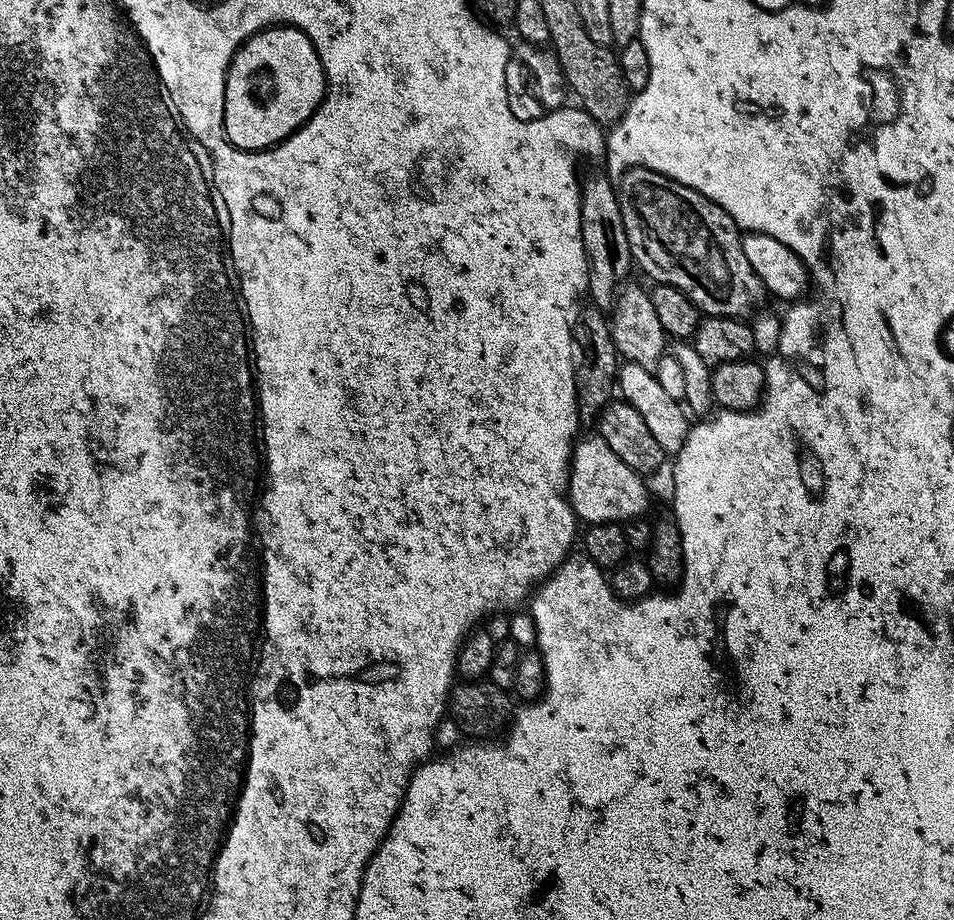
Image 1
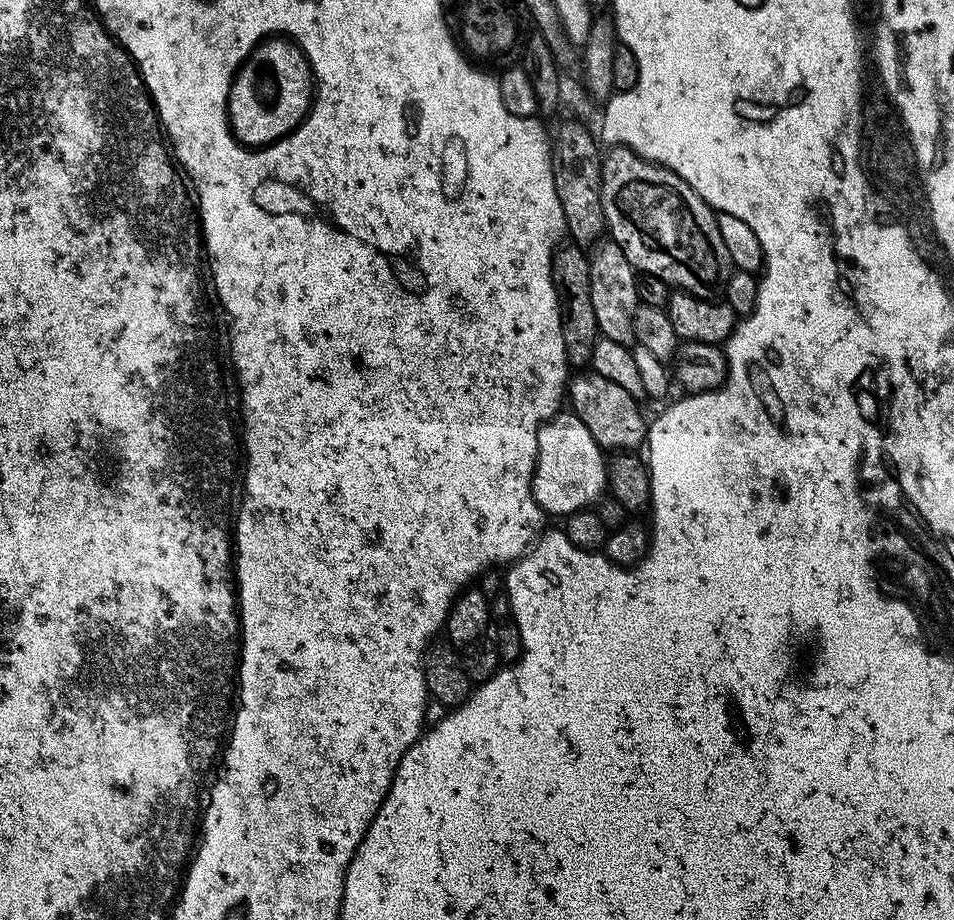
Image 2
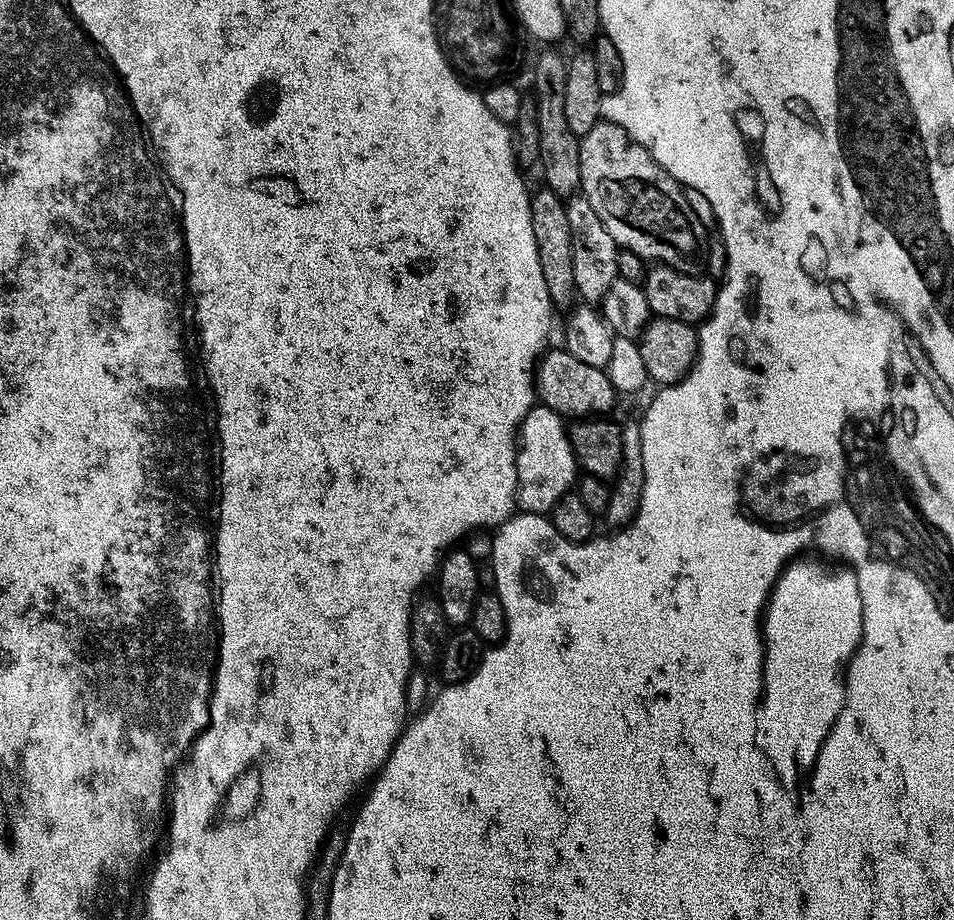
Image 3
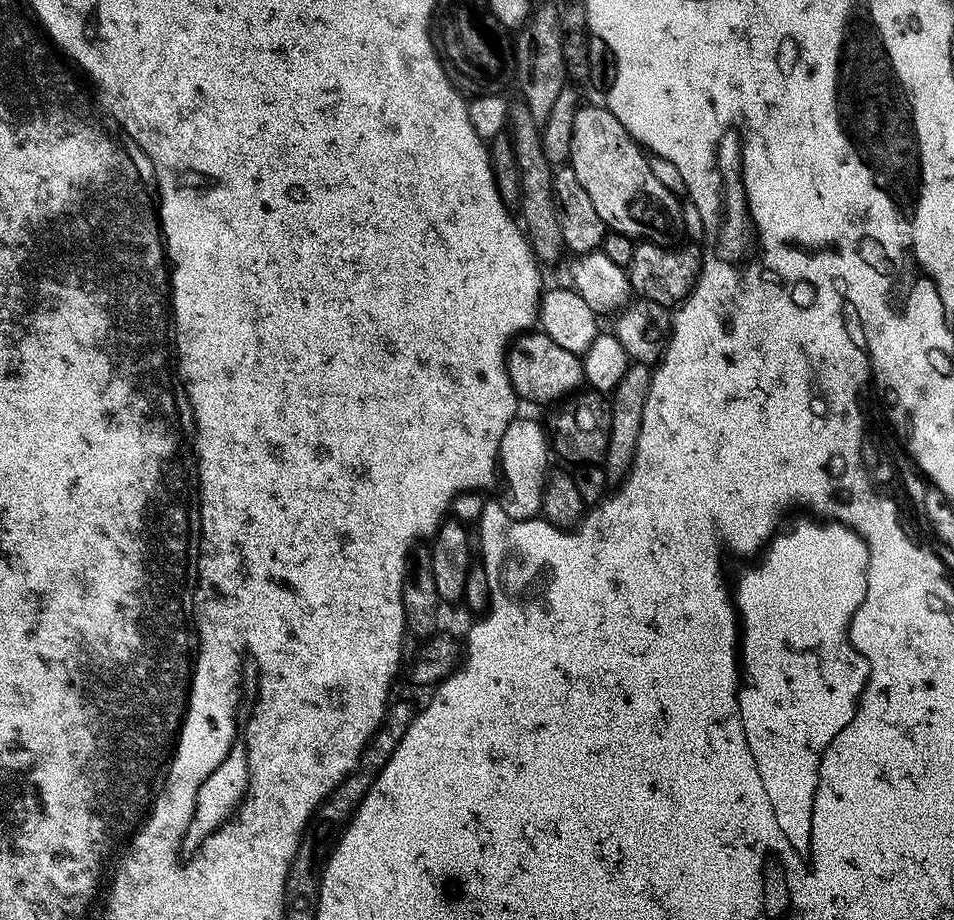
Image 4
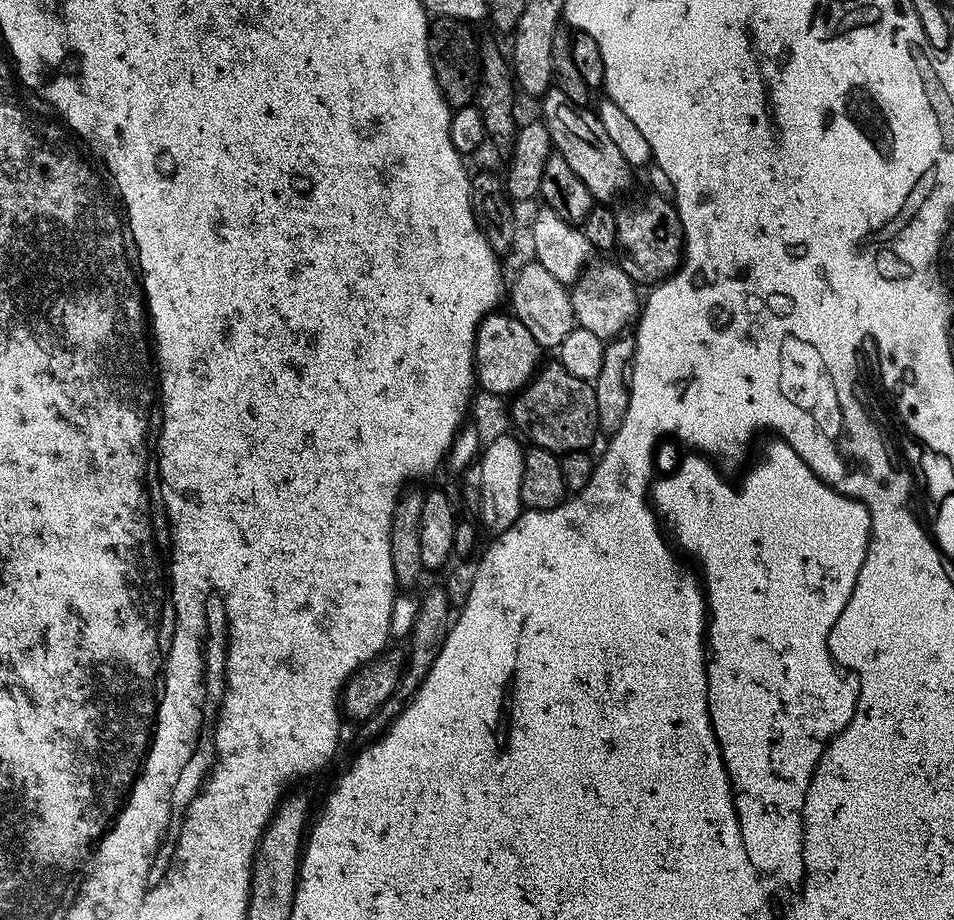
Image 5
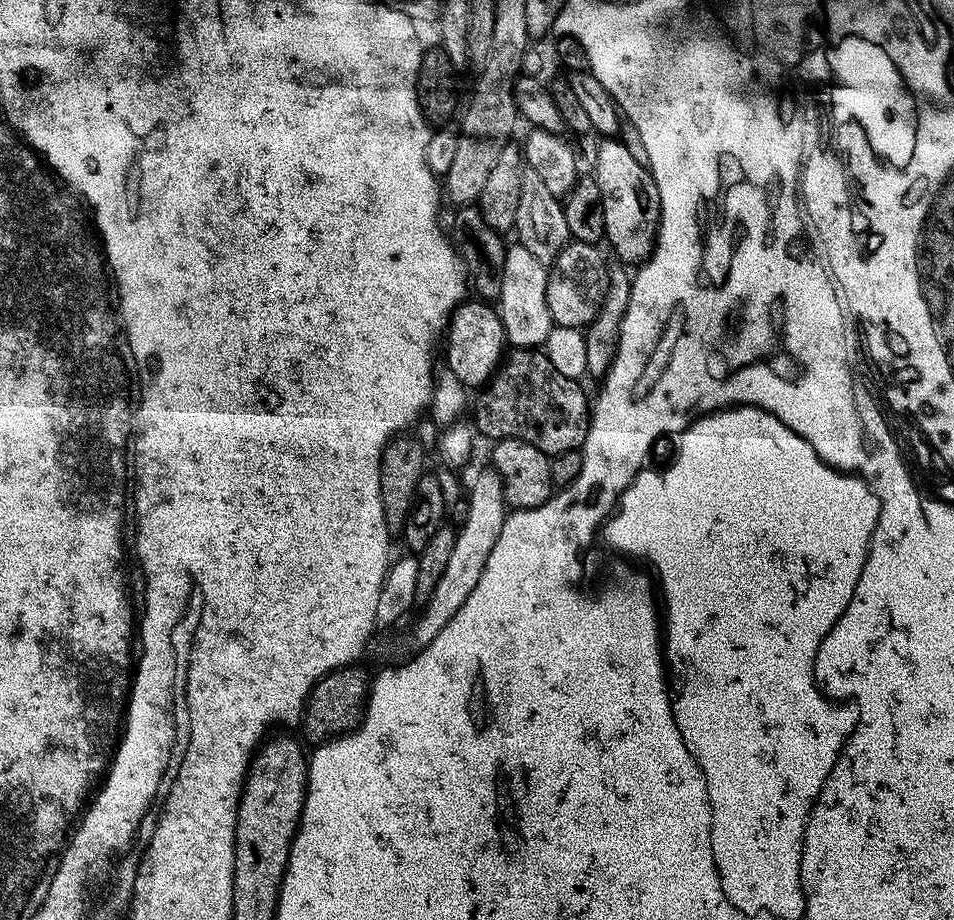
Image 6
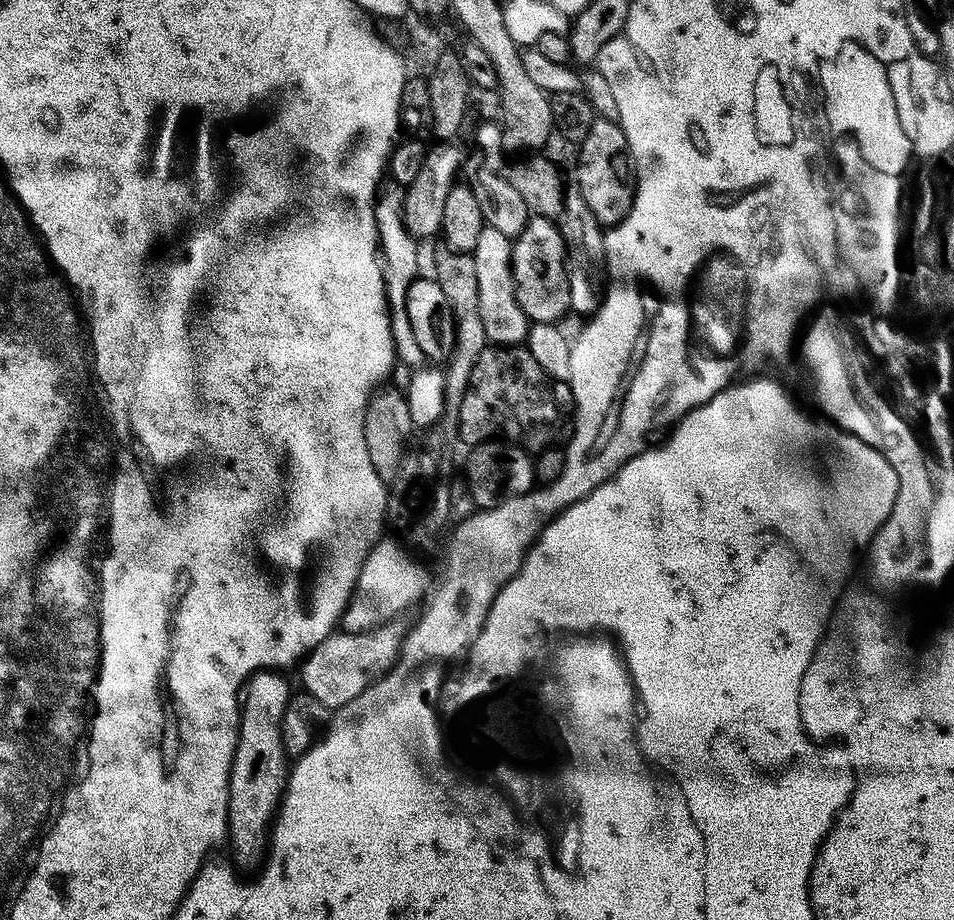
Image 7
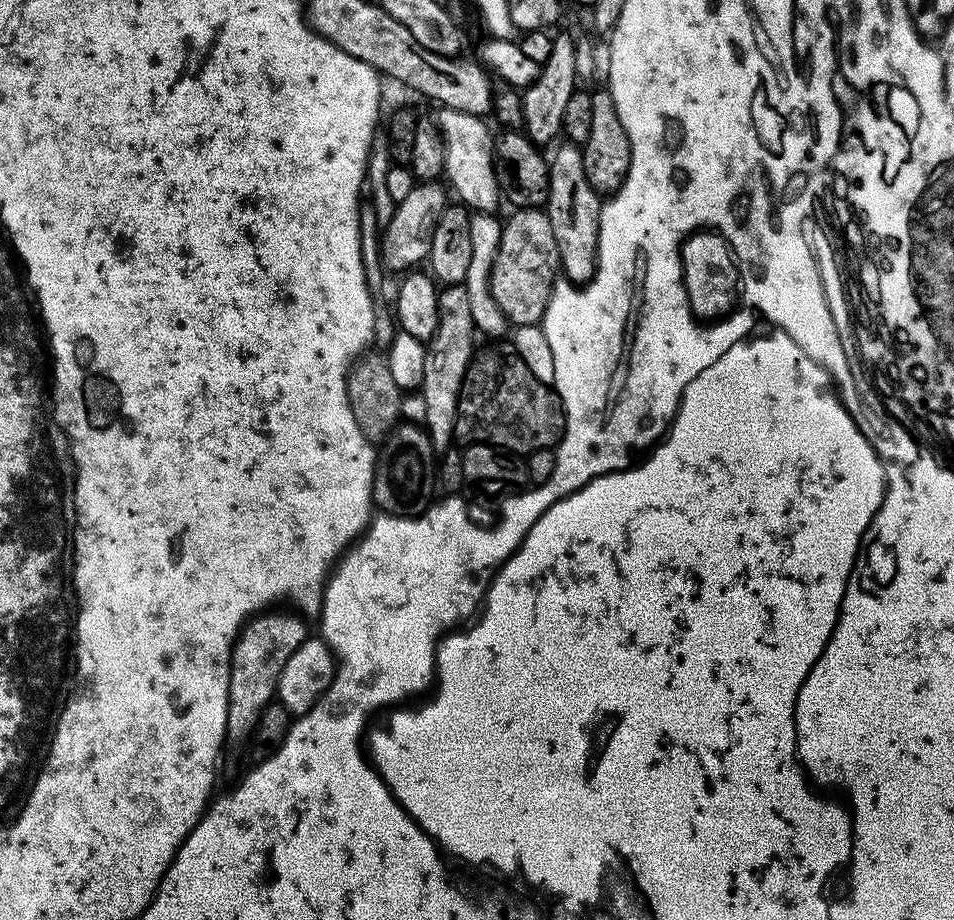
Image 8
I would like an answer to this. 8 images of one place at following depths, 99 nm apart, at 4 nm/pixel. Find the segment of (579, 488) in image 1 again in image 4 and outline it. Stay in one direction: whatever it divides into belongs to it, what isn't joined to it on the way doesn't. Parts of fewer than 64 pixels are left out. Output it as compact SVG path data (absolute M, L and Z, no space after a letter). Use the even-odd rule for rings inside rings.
M513 418L506 426L500 443L500 459L498 461L498 476L504 480L504 493L498 496L501 513L513 522L530 520L541 515L540 503L544 493L544 482L549 475L548 456L550 445L543 423L536 420L520 420Z

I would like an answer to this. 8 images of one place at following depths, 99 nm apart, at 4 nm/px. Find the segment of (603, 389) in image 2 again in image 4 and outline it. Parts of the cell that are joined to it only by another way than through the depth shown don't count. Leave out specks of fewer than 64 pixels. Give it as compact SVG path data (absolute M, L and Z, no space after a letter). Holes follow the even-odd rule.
M529 330L517 336L508 346L504 365L517 397L536 404L563 401L584 384L584 364L579 355L554 344L554 339L541 330ZM552 400L552 401L551 401Z

